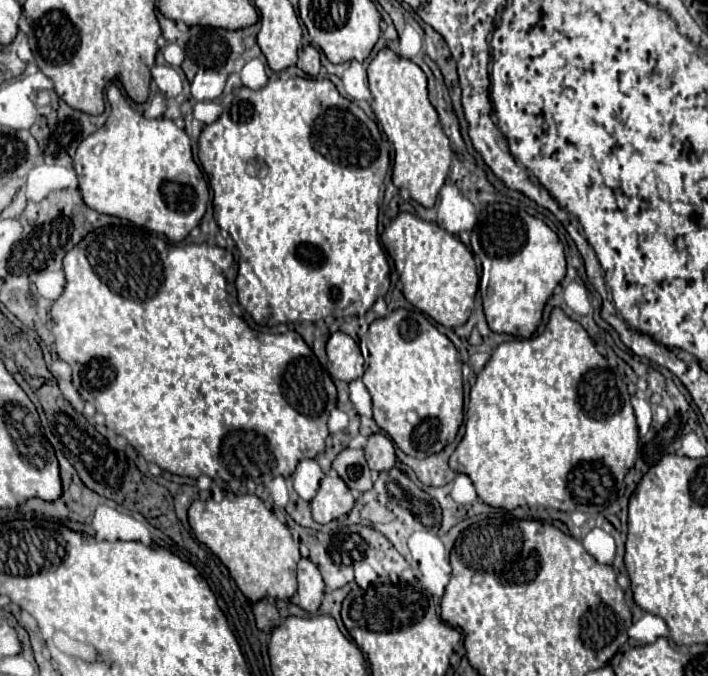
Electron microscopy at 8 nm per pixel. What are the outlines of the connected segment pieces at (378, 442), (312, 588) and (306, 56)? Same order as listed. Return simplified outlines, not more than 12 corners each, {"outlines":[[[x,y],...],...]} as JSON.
{"outlines":[[[370,435],[364,449],[372,471],[394,467],[394,445],[384,435]],[[310,559],[298,563],[298,605],[314,615],[324,581]],[[312,45],[300,51],[298,67],[310,77],[320,71],[320,53]]]}

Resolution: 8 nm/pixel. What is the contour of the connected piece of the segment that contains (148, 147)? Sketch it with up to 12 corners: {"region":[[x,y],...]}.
{"region":[[116,85],[74,155],[84,203],[180,243],[208,183]]}

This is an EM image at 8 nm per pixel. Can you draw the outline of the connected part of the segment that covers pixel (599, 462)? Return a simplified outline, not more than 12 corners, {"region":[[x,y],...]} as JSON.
{"region":[[578,321],[502,343],[450,469],[486,505],[600,513],[638,455]]}

